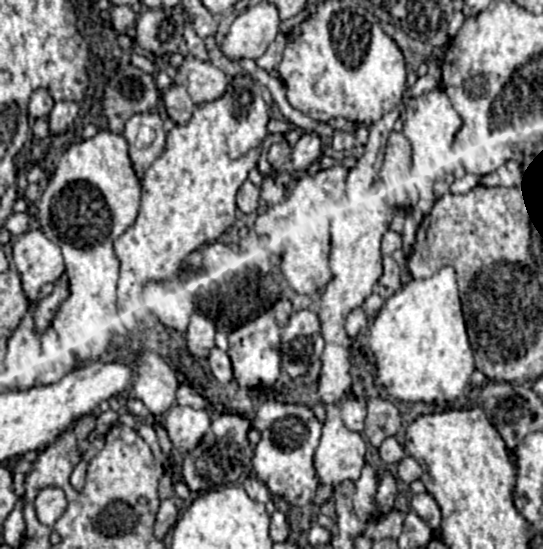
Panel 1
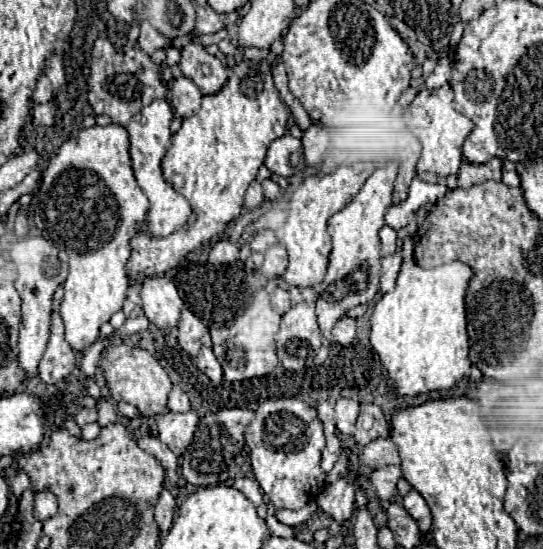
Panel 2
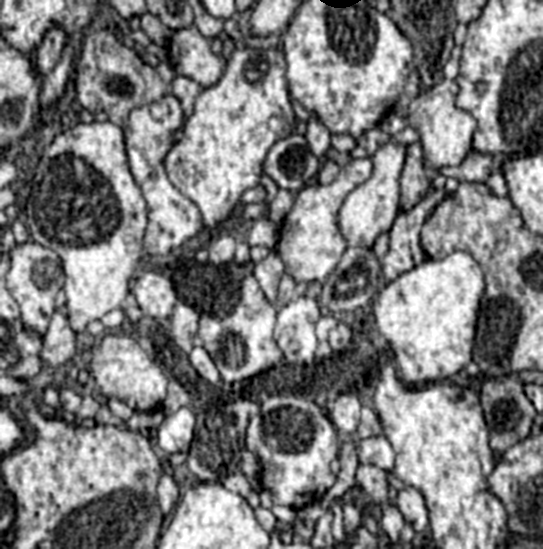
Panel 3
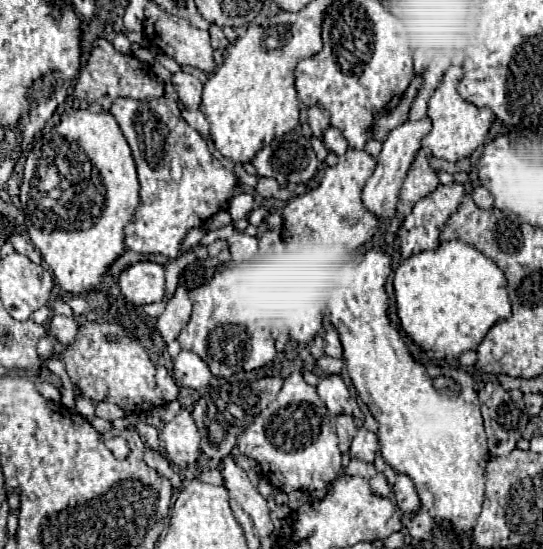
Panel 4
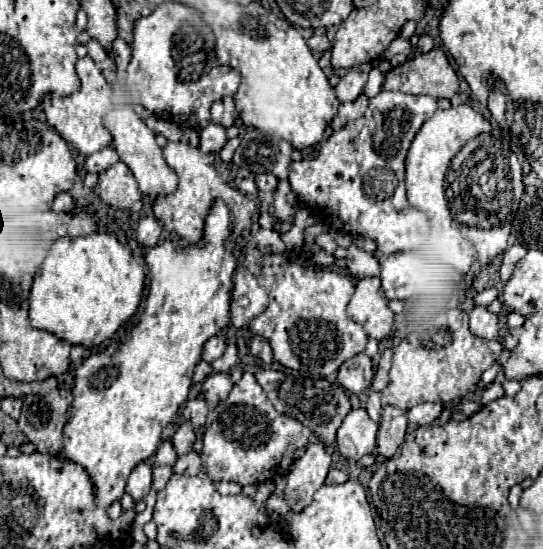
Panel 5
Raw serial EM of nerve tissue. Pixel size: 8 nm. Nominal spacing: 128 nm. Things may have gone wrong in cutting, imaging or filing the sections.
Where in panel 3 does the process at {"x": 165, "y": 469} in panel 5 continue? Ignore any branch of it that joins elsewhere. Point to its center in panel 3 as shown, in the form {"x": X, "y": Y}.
{"x": 353, "y": 516}

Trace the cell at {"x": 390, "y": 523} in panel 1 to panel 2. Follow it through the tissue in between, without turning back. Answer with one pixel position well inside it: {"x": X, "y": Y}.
{"x": 385, "y": 538}

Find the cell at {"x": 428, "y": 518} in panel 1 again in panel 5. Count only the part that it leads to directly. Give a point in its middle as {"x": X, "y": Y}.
{"x": 138, "y": 485}

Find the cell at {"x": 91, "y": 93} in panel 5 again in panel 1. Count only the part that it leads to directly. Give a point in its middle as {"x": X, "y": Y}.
{"x": 430, "y": 123}

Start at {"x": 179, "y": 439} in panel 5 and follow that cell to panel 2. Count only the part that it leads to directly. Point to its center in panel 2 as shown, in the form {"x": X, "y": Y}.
{"x": 378, "y": 454}

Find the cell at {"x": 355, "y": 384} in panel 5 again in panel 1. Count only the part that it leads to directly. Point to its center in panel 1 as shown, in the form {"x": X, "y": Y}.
{"x": 221, "y": 366}

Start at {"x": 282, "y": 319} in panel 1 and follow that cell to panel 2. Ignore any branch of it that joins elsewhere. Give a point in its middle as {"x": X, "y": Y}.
{"x": 280, "y": 300}

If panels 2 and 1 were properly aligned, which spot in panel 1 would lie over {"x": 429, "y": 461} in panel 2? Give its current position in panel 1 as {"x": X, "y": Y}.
{"x": 434, "y": 459}

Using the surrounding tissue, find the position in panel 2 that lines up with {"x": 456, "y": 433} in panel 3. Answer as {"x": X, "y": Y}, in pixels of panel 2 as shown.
{"x": 456, "y": 433}

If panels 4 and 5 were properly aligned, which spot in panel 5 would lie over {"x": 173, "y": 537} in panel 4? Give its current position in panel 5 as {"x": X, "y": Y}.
{"x": 369, "y": 537}

